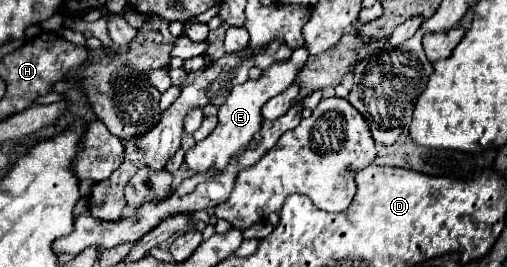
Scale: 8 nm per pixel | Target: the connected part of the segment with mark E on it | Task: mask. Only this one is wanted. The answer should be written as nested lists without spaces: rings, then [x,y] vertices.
[[[305,47],[295,49],[289,61],[271,65],[267,71],[263,71],[261,79],[249,79],[243,85],[233,87],[227,101],[219,107],[219,115],[217,115],[219,125],[217,125],[217,129],[207,139],[199,141],[193,149],[189,149],[185,153],[185,165],[195,173],[227,167],[227,163],[231,163],[231,159],[235,159],[237,153],[243,153],[249,147],[249,143],[253,141],[253,135],[261,129],[261,107],[271,97],[279,95],[281,91],[285,91],[295,81],[299,69],[307,63],[307,59],[309,59],[309,51]]]

